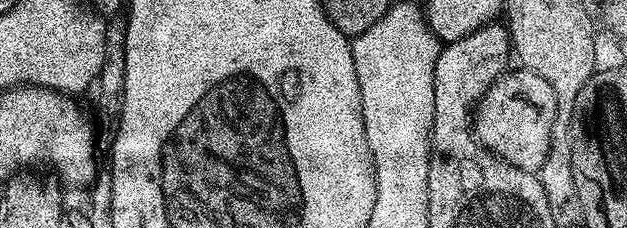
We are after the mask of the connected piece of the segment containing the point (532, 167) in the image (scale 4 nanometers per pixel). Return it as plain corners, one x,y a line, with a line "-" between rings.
527,70
505,71
486,90
474,110
474,134
496,156
527,172
539,173
550,150
550,130
555,118
555,94
550,83

